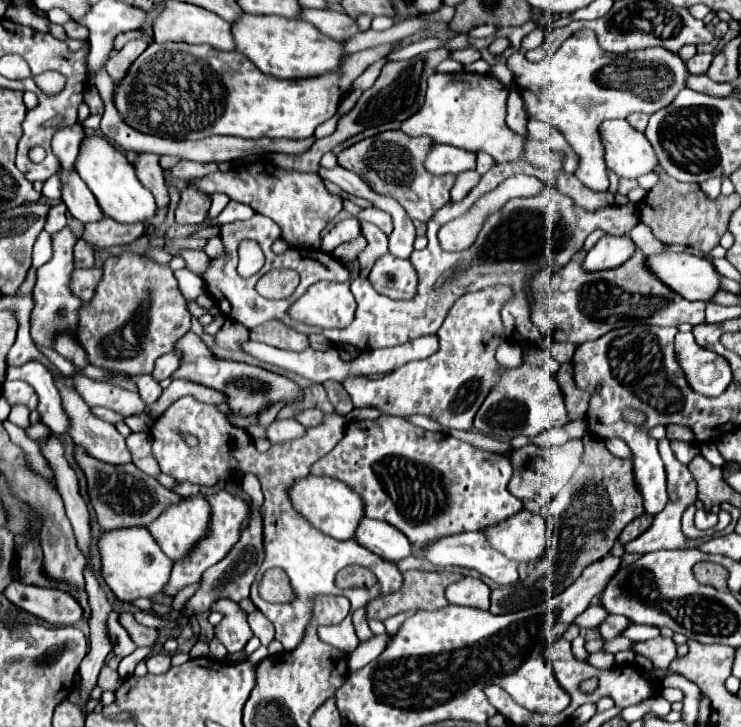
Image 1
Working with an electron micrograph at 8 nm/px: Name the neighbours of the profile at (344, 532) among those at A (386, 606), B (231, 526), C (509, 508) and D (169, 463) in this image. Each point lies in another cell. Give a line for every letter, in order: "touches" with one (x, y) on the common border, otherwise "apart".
A: apart
B: apart
C: touches (346, 484)
D: touches (307, 517)

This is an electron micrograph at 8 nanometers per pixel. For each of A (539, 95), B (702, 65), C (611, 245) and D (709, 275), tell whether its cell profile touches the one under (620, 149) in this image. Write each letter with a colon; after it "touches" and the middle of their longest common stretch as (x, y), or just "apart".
A: touches (602, 138)
B: apart
C: apart
D: apart

